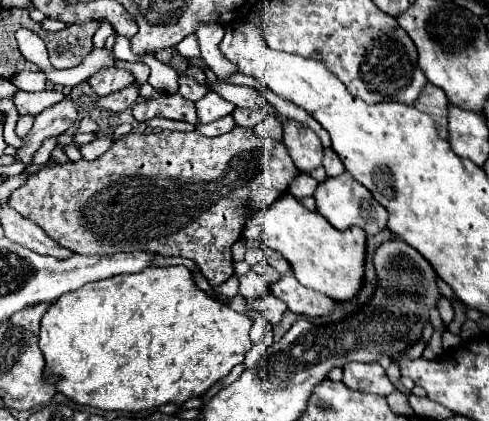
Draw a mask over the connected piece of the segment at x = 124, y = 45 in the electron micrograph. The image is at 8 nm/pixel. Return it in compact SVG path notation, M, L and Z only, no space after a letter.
M117 35L117 43L115 43L115 47L113 47L113 55L115 55L117 59L123 59L123 61L135 61L135 59L137 59L135 55L131 55L129 39L127 39L127 37L121 37L121 35Z

